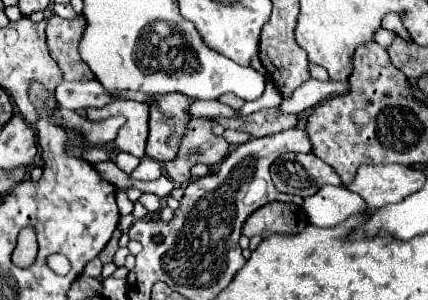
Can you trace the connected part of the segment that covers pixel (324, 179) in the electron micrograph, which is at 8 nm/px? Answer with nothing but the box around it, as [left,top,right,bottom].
[271,153,341,197]

